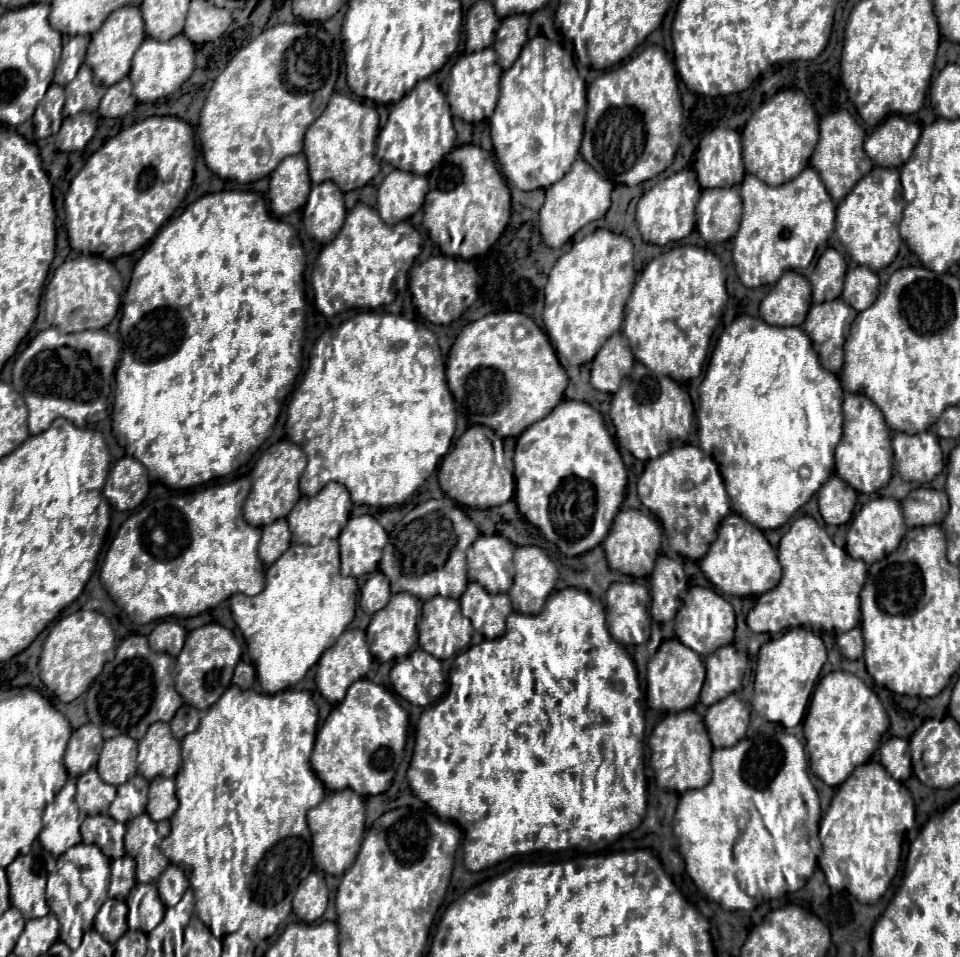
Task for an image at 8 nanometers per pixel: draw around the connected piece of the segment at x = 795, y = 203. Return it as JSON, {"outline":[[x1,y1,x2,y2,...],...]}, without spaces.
{"outline":[[806,168,782,186,768,186,756,176,746,174,740,194,742,220,740,230,732,238,732,258,740,282,748,288,776,284,784,270,808,268,816,248,834,232,836,206,814,168]]}

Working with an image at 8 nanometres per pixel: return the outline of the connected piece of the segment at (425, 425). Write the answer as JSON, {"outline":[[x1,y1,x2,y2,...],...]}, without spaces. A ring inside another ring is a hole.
{"outline":[[364,310,364,312,358,312,354,318,346,320,338,330,336,334,332,334,332,330,326,330,318,342,314,344,312,352,310,352,310,366,302,378,302,382,298,384,298,388,294,390,290,402,288,402,288,420,286,420,286,438,294,444,298,444,306,456,308,456,308,464,306,464,306,470,302,472,302,478,300,478,300,492,304,496,316,496,316,492,320,492,322,486,326,486,328,482,340,482,348,488,350,492,350,498,354,504,366,504,366,506,382,506,382,508,388,508,388,506,396,506,396,504,402,504,406,502,422,484,424,480,428,478,430,472,436,470,438,462,442,460,442,456,448,452,450,444,452,444,452,436,454,436,454,430,456,430,456,412,454,412,454,398,452,398,452,392,448,390,448,384,446,384,446,376,444,376,444,360,440,356,440,350,436,346,436,336,426,330,424,326,416,324,416,322,410,322,402,316,394,316,394,314,388,314,388,312,374,312,374,310],[318,418,328,418,328,428,332,428,332,434,338,434,338,436,320,436,316,432,308,432,308,424,310,422,316,422]]}

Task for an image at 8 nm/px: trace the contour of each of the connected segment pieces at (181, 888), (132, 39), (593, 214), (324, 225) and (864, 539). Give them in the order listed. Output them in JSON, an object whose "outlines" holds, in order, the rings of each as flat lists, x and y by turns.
{"outlines":[[[170,864,158,878,156,886,160,892,160,900,166,906,176,906,180,902,180,896,184,896,188,888,188,878,184,876,182,868,178,868,176,864]],[[124,6,118,8,108,16,108,20,102,24,102,28,92,36,92,42,88,46,86,64,94,72,94,82,102,86,112,86,118,80,122,80,130,72,130,62,136,52,136,48,144,42,144,22,138,6]],[[578,156,576,162,572,164,570,172,546,190,546,202,540,208,540,234,542,234,544,242,550,248,560,248,582,226,586,226,592,220,602,218,606,214,606,210,610,208,612,188,614,188,614,184,610,180,604,180,590,164,584,162,584,158]],[[324,182,312,186,312,192,304,206,304,230,308,236,322,244,334,240,344,224,344,216,344,194,336,184]],[[894,498,870,500,860,508,852,526,848,528,846,552,856,560,864,560,866,564,874,564,876,560,882,560,884,556,892,554,898,548,904,532,906,532,906,526,904,526,900,502,896,502]]]}

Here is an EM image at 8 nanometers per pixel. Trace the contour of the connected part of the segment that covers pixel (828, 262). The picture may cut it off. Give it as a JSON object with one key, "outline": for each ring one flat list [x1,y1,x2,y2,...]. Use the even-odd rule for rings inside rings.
{"outline":[[828,248,816,262,816,268,810,276,812,284,812,302,820,304,824,300,840,298,842,284,846,274,846,260,834,248]]}

